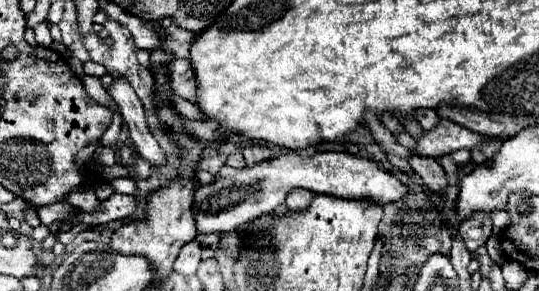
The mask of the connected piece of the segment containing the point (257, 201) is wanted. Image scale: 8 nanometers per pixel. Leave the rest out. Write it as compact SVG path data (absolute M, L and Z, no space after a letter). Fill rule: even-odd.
M291 152L291 154L277 156L273 160L261 162L253 168L245 166L241 170L235 170L231 166L223 166L211 184L199 186L199 190L195 192L193 214L195 214L197 230L199 232L227 232L227 230L239 228L241 224L253 222L255 218L259 218L263 214L275 212L285 202L287 194L293 188L305 188L315 194L335 196L335 198L343 198L343 200L365 200L367 204L373 204L373 206L385 206L385 204L397 202L403 196L407 196L407 192L409 192L409 186L405 186L393 172L385 170L379 162L375 162L371 158L363 158L363 156L349 154L349 152L317 152L313 156L299 156L299 154Z

